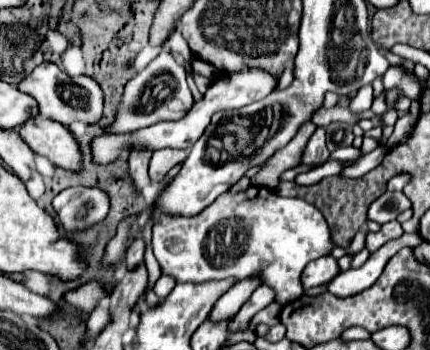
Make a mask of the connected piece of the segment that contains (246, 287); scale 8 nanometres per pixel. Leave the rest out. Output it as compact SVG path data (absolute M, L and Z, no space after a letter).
M248 277L244 281L240 281L236 287L232 287L228 293L224 293L220 297L220 301L214 305L212 313L210 313L210 321L220 321L224 317L230 317L234 313L240 311L240 307L250 299L250 295L262 285L260 277Z

